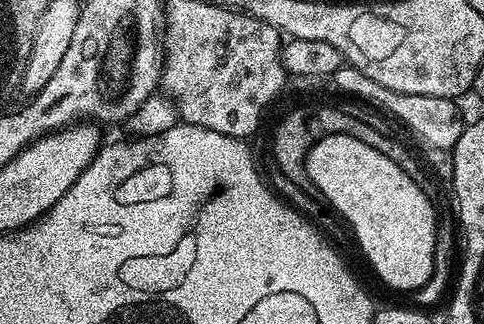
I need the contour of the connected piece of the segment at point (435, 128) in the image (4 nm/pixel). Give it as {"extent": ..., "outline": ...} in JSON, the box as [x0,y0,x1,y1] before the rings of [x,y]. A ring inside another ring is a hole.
{"extent":[332,64,464,151],"outline":[[[343,64],[336,71],[332,79],[346,94],[351,94],[354,98],[363,98],[366,102],[371,102],[374,106],[379,106],[382,110],[387,110],[390,114],[395,114],[412,133],[418,138],[423,138],[434,150],[453,151],[456,140],[460,140],[464,129],[462,114],[458,111],[459,103],[448,98],[437,98],[436,96],[416,96],[415,94],[401,94],[392,92],[384,88],[384,84],[376,84],[364,72],[360,72],[356,67]]]}

